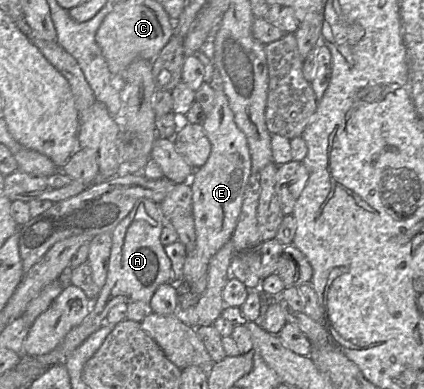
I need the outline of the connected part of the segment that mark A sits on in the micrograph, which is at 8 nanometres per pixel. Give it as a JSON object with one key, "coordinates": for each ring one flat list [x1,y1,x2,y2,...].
{"coordinates":[[146,198,139,199,129,214,112,231,112,247,108,261,106,282,96,301,92,302,89,314,78,326,70,330,63,341,51,352,32,356,38,366,52,366,64,364,68,357,92,333,104,323,111,308,119,303,142,301,146,304,164,283,173,280,172,263,165,253,164,245,160,241,161,232,166,225,160,204]]}

